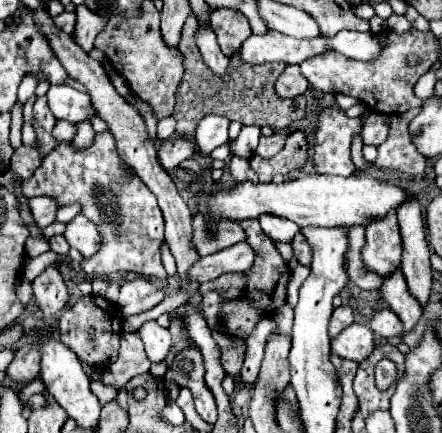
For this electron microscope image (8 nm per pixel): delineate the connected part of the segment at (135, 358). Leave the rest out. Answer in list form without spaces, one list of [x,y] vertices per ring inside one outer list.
[[[127,333],[121,337],[119,359],[103,371],[101,381],[121,389],[123,385],[127,385],[131,377],[147,373],[149,367],[151,367],[151,361],[143,351],[143,341],[139,339],[137,333]]]

